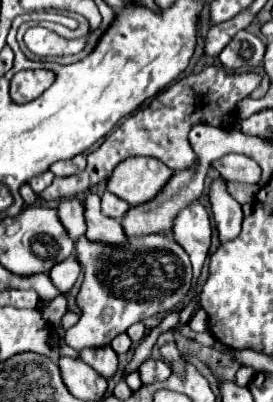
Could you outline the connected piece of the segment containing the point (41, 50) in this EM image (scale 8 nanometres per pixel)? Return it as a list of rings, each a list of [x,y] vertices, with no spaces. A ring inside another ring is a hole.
[[[32,27],[26,31],[24,35],[24,41],[28,45],[28,49],[40,57],[46,57],[46,55],[68,55],[68,53],[80,53],[88,39],[82,37],[82,39],[74,39],[74,41],[66,41],[66,39],[60,39],[58,35],[54,35],[52,31],[44,29],[44,27]]]

